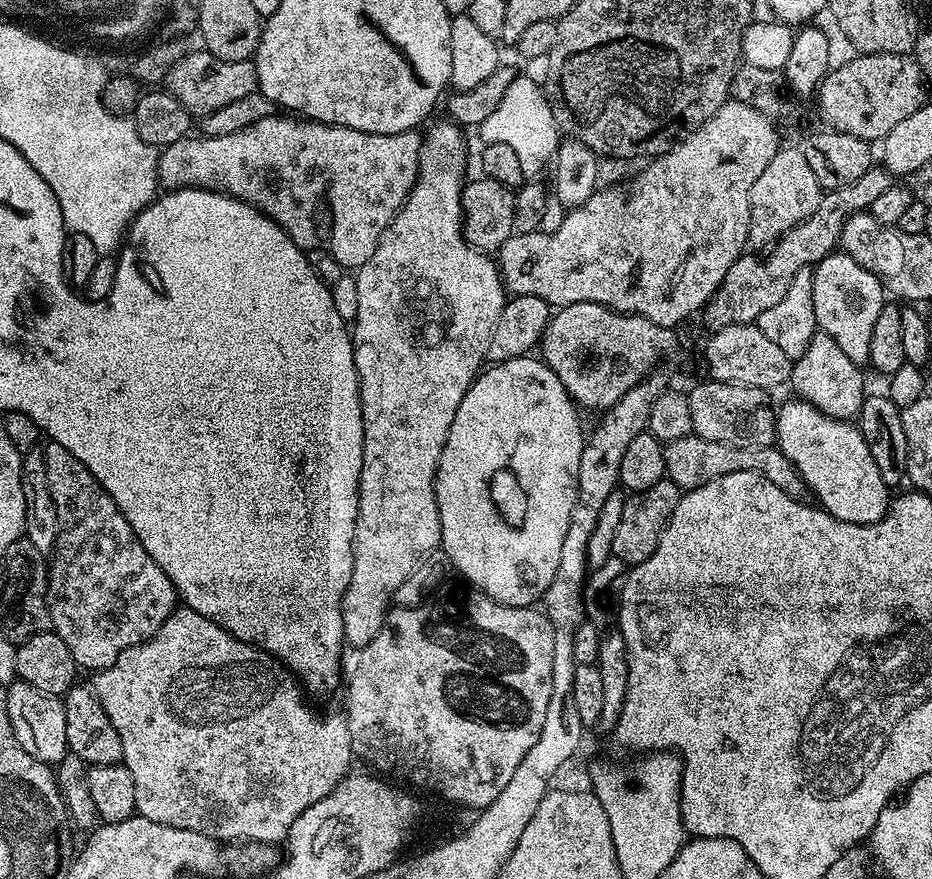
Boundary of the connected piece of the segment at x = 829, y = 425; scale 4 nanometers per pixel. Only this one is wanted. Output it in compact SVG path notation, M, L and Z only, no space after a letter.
M791 398L779 405L776 414L775 447L790 460L804 479L805 489L817 496L819 507L842 522L873 524L888 512L890 486L878 474L874 454L862 438L859 427L835 420L812 404Z

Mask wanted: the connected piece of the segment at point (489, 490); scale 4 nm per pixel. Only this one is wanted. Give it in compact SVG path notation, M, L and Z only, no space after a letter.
M529 354L501 360L485 367L466 390L454 422L450 422L450 434L446 434L446 446L442 450L440 465L436 471L436 501L440 511L440 542L447 563L452 564L465 576L467 583L477 592L485 592L491 600L515 608L531 608L543 601L546 586L558 571L558 561L562 551L562 541L566 539L566 529L570 523L570 510L574 510L574 498L578 494L578 462L582 458L585 429L580 429L578 405L572 400L558 375L540 358Z

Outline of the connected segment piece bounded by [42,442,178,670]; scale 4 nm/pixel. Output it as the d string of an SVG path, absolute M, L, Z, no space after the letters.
M48 442L42 448L46 462L46 482L50 486L50 498L54 502L54 510L58 514L58 538L50 553L48 566L48 613L52 619L51 631L66 642L66 650L70 650L70 658L74 658L77 669L92 668L99 670L110 666L122 650L130 650L130 646L138 646L146 642L166 622L166 618L178 607L175 586L166 578L166 574L146 554L142 542L130 530L130 522L118 510L114 498L106 494L106 490L66 450L66 446Z

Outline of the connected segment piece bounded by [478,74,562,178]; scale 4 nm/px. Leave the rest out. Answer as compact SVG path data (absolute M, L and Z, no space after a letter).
M513 75L510 87L506 94L502 94L502 102L498 102L498 110L486 118L486 122L478 125L481 141L484 144L503 142L510 146L514 154L518 154L518 162L522 162L522 170L525 177L536 178L544 168L544 163L551 161L556 155L562 139L562 133L556 127L554 114L548 105L548 99L544 96L543 87L536 84L528 76Z

